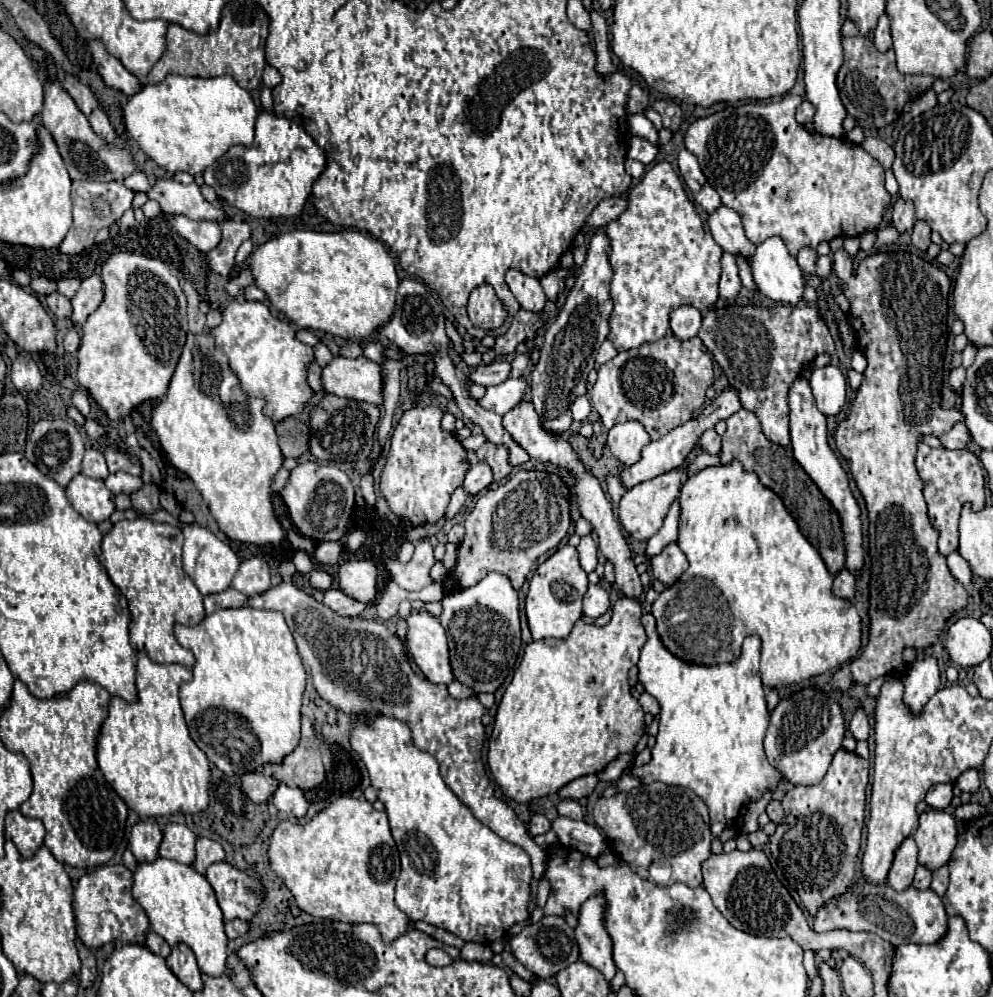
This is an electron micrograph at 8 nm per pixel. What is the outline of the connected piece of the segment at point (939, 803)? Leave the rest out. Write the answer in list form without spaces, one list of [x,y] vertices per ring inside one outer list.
[[[952,783],[930,787],[930,791],[926,793],[924,801],[932,809],[946,809],[950,805],[950,801],[952,801]]]

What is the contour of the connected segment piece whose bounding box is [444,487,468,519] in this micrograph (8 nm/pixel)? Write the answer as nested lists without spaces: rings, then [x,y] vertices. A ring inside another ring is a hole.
[[[458,487],[458,489],[454,491],[454,495],[452,495],[452,499],[450,499],[450,505],[448,505],[448,511],[446,511],[444,519],[452,519],[452,517],[462,509],[466,497],[468,497],[468,495],[462,491],[462,487]]]

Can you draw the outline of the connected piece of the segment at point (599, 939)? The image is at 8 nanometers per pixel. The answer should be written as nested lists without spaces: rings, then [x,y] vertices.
[[[600,895],[582,903],[576,927],[580,959],[602,971],[606,981],[612,981],[616,967],[612,961],[612,941],[604,929],[604,899]]]

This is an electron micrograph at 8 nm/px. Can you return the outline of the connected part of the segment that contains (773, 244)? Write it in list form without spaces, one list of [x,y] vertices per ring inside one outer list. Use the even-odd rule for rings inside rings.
[[[770,237],[756,247],[750,257],[750,269],[758,291],[768,299],[788,305],[796,305],[802,299],[802,269],[780,237]]]

